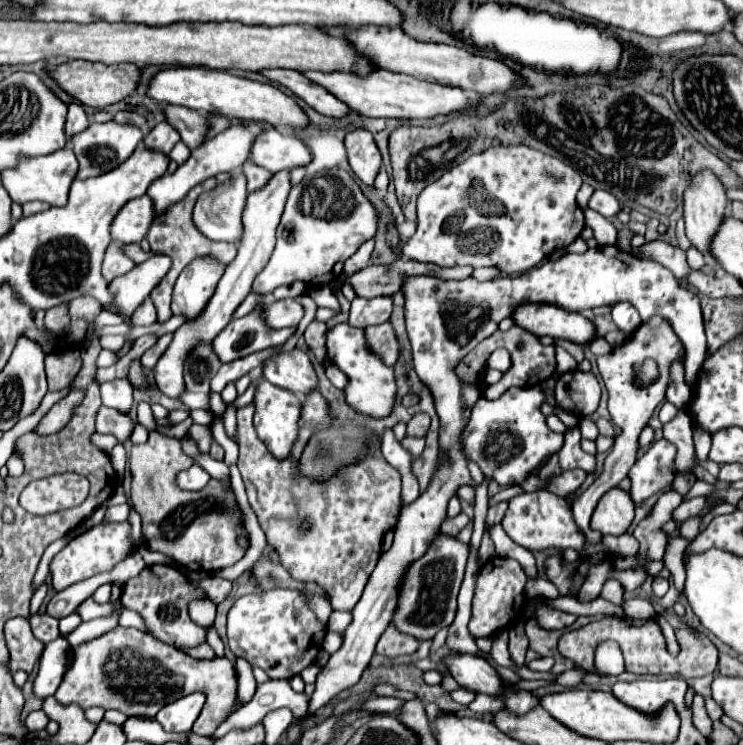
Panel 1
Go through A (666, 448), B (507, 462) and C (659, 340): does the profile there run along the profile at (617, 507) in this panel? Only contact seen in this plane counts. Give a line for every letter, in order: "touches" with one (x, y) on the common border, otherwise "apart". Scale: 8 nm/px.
A: touches (632, 498)
B: apart
C: touches (593, 511)

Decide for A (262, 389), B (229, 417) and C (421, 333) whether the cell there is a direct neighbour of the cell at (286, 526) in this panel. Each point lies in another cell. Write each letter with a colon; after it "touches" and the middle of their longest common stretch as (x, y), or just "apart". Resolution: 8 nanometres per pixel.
A: touches (263, 441)
B: touches (236, 425)
C: touches (367, 583)

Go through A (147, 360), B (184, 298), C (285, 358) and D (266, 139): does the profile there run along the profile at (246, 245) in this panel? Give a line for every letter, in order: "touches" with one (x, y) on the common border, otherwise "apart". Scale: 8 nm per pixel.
A: touches (163, 351)
B: touches (211, 295)
C: apart
D: touches (281, 171)

